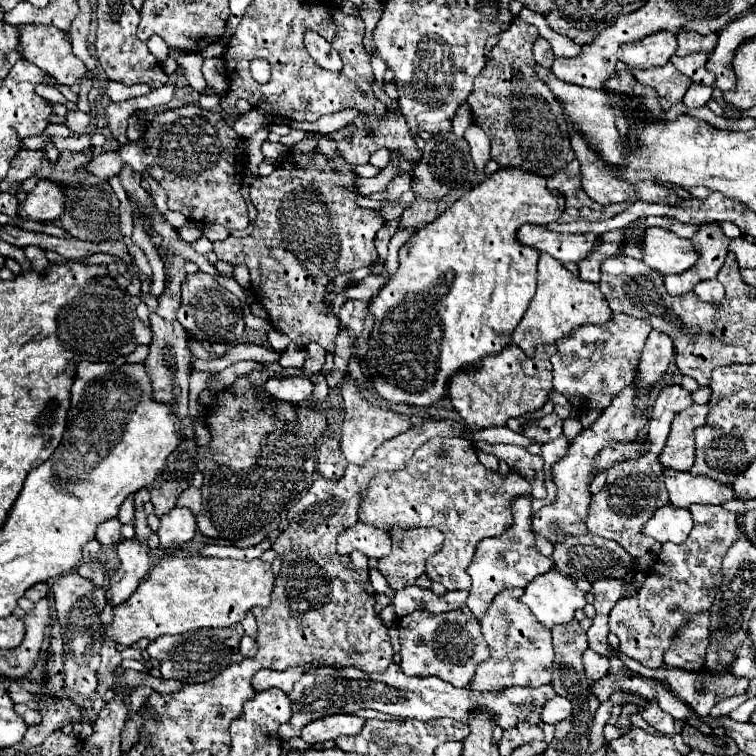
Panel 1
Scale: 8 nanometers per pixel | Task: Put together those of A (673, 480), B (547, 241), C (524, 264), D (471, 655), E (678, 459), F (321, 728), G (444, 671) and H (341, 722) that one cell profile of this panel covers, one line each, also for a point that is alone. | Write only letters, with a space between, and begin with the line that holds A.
A
B
C
D G
E
F H

